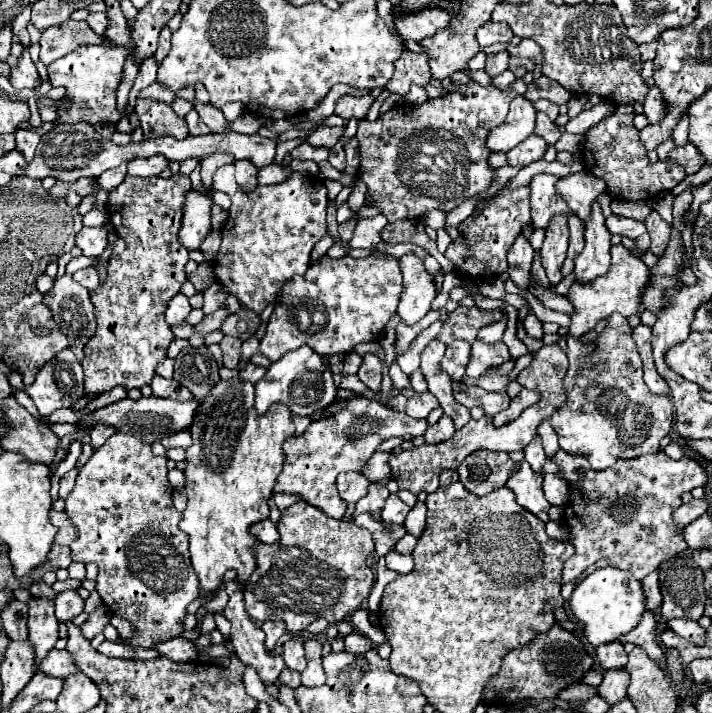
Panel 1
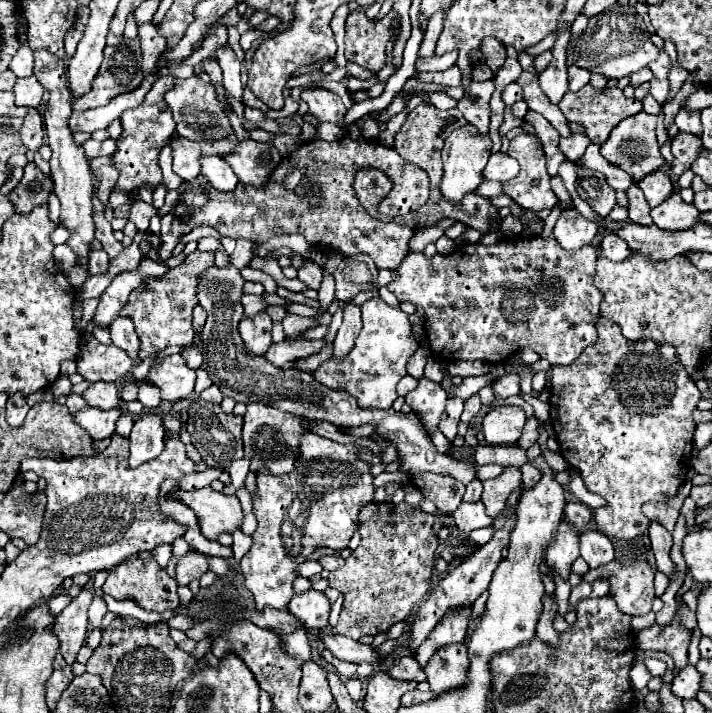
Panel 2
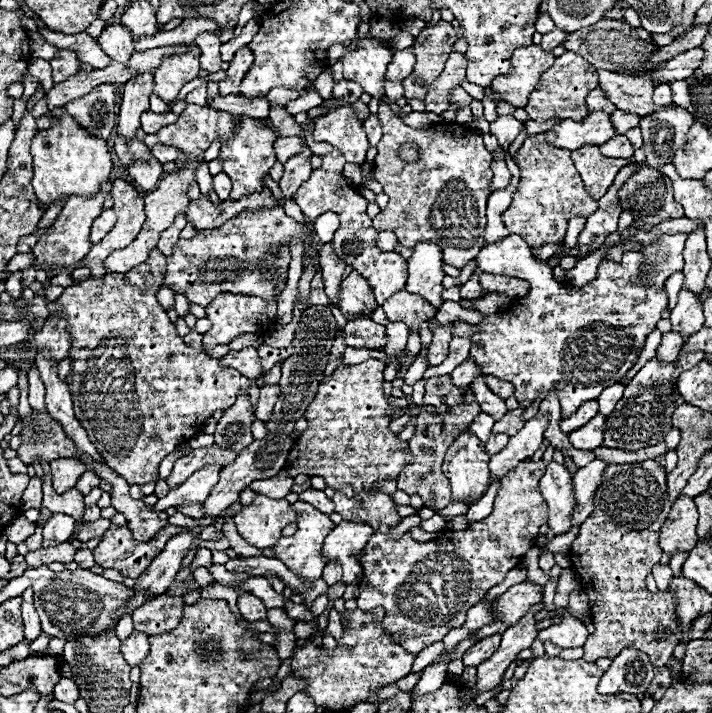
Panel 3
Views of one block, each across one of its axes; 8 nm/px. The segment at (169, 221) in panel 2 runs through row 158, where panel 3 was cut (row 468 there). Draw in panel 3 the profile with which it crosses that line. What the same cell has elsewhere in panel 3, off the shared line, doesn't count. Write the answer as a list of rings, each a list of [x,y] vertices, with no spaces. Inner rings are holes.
[[[366,360],[356,366],[338,366],[324,382],[318,386],[318,394],[308,406],[304,418],[308,420],[308,430],[300,434],[288,454],[286,470],[298,470],[306,476],[322,476],[328,486],[336,492],[344,492],[346,496],[356,496],[360,492],[376,492],[376,484],[382,480],[396,480],[402,472],[404,464],[412,464],[412,454],[408,452],[408,442],[400,440],[394,432],[390,432],[392,414],[406,412],[406,398],[386,398],[384,394],[384,364],[380,360]]]

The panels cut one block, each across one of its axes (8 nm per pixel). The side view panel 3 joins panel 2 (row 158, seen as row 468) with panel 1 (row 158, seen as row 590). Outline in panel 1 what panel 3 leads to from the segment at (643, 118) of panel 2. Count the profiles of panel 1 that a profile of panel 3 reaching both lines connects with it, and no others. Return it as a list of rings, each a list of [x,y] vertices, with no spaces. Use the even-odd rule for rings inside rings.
[[[622,104],[614,110],[612,116],[594,124],[584,136],[584,164],[588,172],[608,184],[608,192],[612,198],[652,202],[656,196],[670,192],[674,186],[678,186],[686,178],[686,172],[682,166],[673,163],[669,158],[665,161],[658,160],[652,166],[644,144],[640,144],[640,130],[632,124],[632,120],[634,108],[630,104]]]

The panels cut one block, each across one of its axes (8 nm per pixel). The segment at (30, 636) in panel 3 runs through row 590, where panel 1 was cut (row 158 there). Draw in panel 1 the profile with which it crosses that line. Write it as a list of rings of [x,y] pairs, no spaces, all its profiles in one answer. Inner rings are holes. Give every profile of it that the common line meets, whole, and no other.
[[[18,130],[14,136],[16,136],[16,150],[24,154],[26,162],[30,162],[34,158],[34,150],[40,142],[40,136],[34,130]]]

